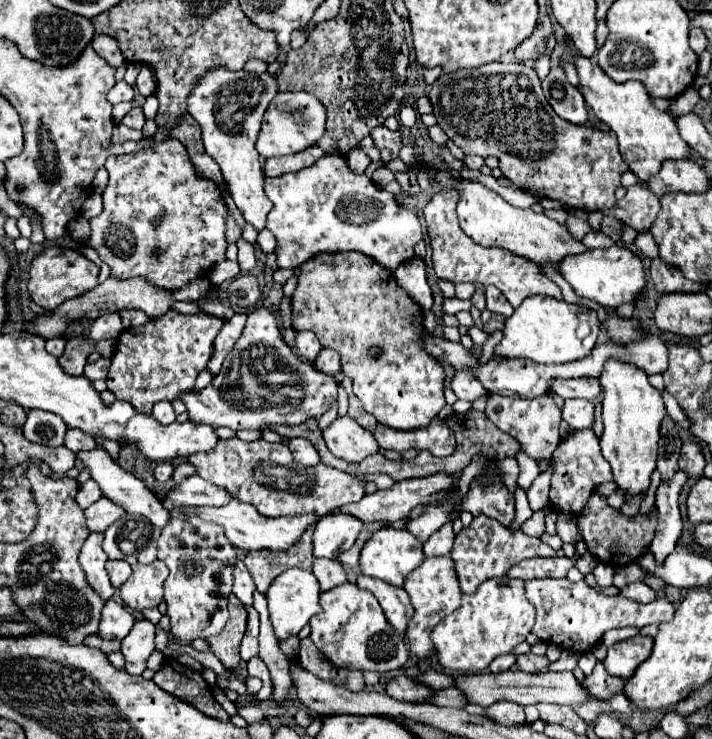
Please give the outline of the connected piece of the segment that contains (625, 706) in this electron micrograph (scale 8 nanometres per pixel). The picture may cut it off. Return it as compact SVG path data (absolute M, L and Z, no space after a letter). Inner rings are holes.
M614 693L614 695L610 697L610 705L612 705L614 711L624 713L626 717L632 713L632 705L630 705L630 701L624 697L624 693Z

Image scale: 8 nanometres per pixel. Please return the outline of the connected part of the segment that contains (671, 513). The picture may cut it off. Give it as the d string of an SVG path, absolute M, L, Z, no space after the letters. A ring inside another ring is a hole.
M676 471L670 481L660 481L660 485L656 489L658 525L656 525L656 537L650 545L650 551L654 553L658 565L662 565L662 561L674 551L676 541L682 533L682 517L680 517L680 509L678 509L678 495L680 495L686 479L688 477L684 471Z

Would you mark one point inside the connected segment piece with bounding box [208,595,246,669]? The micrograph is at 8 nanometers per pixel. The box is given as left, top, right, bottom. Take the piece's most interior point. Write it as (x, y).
(225, 646)

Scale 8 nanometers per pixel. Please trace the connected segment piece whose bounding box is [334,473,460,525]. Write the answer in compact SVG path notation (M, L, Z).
M436 473L432 477L420 477L420 479L408 479L408 481L398 481L394 483L390 489L382 489L376 491L374 495L366 495L362 497L358 503L346 505L344 509L336 509L334 513L352 513L352 517L360 517L362 523L372 523L372 521L380 521L386 525L392 525L404 517L408 517L408 513L418 505L418 503L432 503L432 501L440 501L444 497L448 497L448 487L460 477L460 473L456 475L448 475L448 473Z

